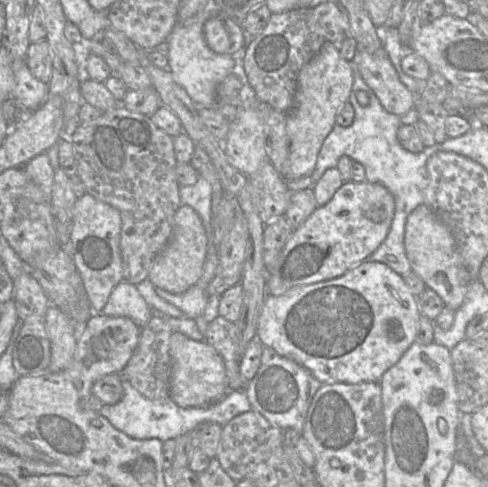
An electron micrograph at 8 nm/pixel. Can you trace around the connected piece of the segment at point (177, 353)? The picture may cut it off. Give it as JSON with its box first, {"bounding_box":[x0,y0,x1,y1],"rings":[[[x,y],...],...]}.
{"bounding_box":[170,332,227,408],"rings":[[[173,332],[170,337],[170,355],[170,398],[175,404],[182,408],[206,406],[218,401],[227,393],[224,361],[205,340],[196,341],[180,332]]]}

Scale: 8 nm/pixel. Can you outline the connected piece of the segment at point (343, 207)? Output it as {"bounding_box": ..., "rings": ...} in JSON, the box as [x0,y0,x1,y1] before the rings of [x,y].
{"bounding_box":[266,181,395,296],"rings":[[[353,181],[344,182],[342,186],[336,191],[332,199],[326,205],[322,207],[318,206],[315,209],[315,211],[305,220],[305,222],[299,228],[293,231],[292,235],[287,240],[283,250],[281,251],[277,259],[277,263],[273,269],[273,272],[269,273],[269,275],[267,276],[267,283],[266,283],[267,295],[279,296],[279,295],[283,295],[284,293],[295,287],[305,286],[340,277],[354,266],[364,262],[372,253],[374,253],[377,250],[377,248],[385,240],[394,216],[394,208],[395,208],[394,197],[392,193],[382,184],[370,183],[368,181],[364,181],[360,183]]]}

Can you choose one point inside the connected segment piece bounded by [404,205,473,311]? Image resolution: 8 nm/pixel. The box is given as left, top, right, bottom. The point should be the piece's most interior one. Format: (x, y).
(431, 248)

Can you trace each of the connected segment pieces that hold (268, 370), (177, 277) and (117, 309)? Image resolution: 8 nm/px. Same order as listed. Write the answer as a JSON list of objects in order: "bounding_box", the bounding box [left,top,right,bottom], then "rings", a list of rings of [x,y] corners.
[{"bounding_box":[243,346,322,432],"rings":[[[264,346],[260,367],[254,378],[243,389],[252,410],[262,414],[273,426],[302,432],[308,409],[322,383],[296,361],[280,356],[272,348]]]},{"bounding_box":[148,205,207,294],"rings":[[[181,205],[173,222],[171,238],[165,248],[153,259],[148,279],[151,283],[173,294],[180,294],[200,279],[207,255],[207,236],[198,213],[188,205]]]},{"bounding_box":[102,282,153,329],"rings":[[[119,282],[112,290],[102,312],[104,315],[128,317],[141,329],[153,315],[152,309],[138,291],[136,285]]]}]

